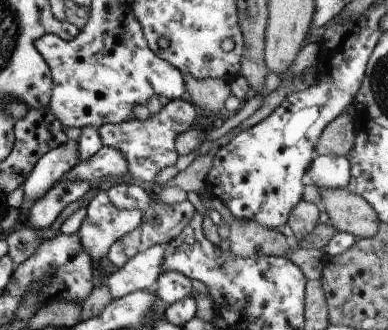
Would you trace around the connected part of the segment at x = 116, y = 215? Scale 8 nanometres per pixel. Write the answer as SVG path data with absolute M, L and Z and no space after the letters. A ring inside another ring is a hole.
M102 187L96 197L90 201L86 207L87 215L82 223L82 226L78 229L78 237L80 237L80 243L82 243L82 249L90 255L90 259L94 264L95 271L99 270L101 266L107 265L106 255L110 250L110 247L118 240L121 239L126 233L137 229L143 221L143 212L137 209L118 209L110 197L106 188Z

